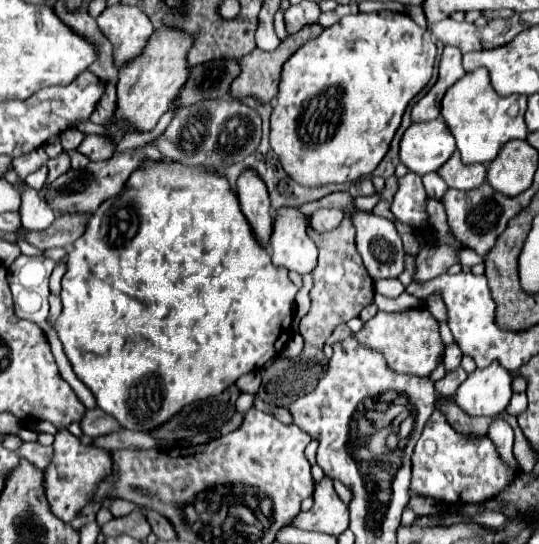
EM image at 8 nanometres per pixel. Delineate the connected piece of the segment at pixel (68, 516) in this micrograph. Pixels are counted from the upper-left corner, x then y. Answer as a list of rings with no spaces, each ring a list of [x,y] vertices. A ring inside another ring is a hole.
[[[60,430],[54,436],[54,456],[52,462],[44,468],[44,492],[50,502],[52,512],[64,520],[72,522],[78,510],[90,502],[92,492],[96,490],[98,482],[110,474],[112,458],[110,452],[104,448],[96,448],[92,444],[84,444],[78,436],[72,436],[68,430]]]

